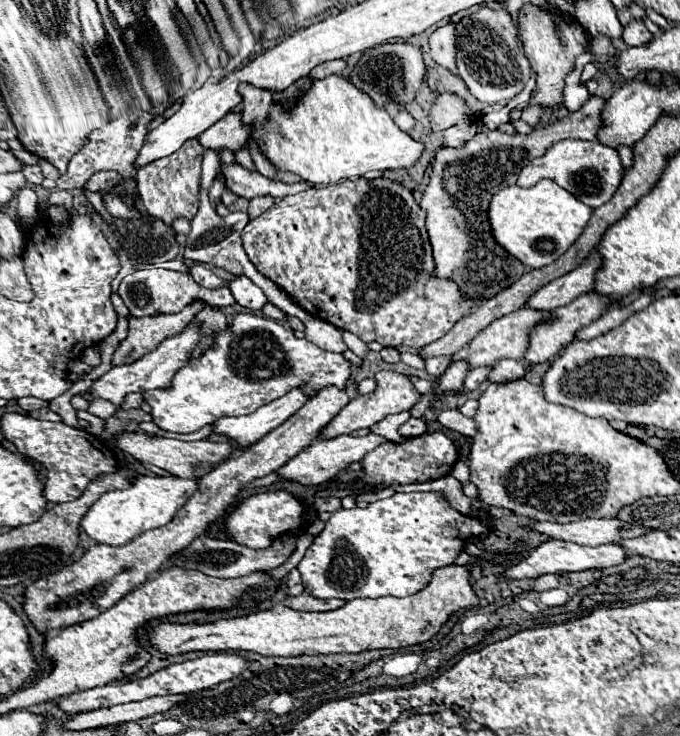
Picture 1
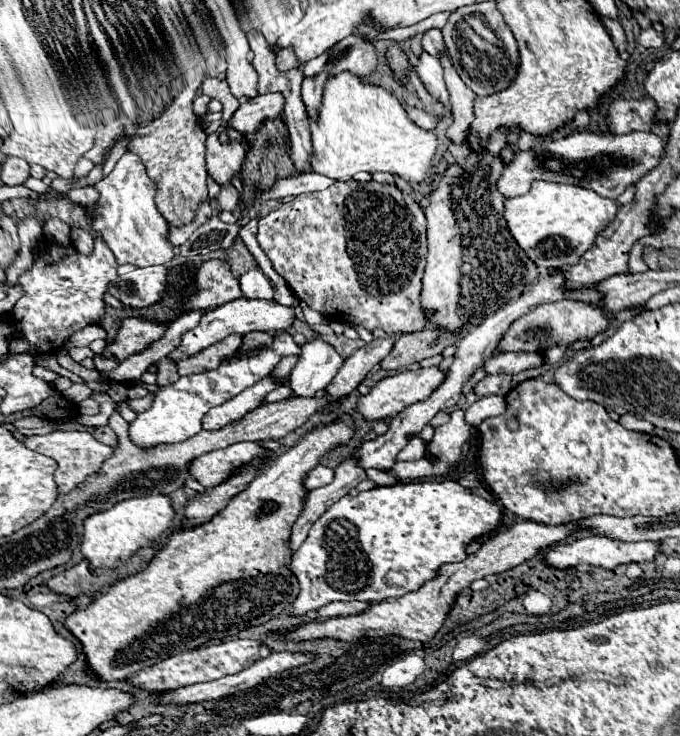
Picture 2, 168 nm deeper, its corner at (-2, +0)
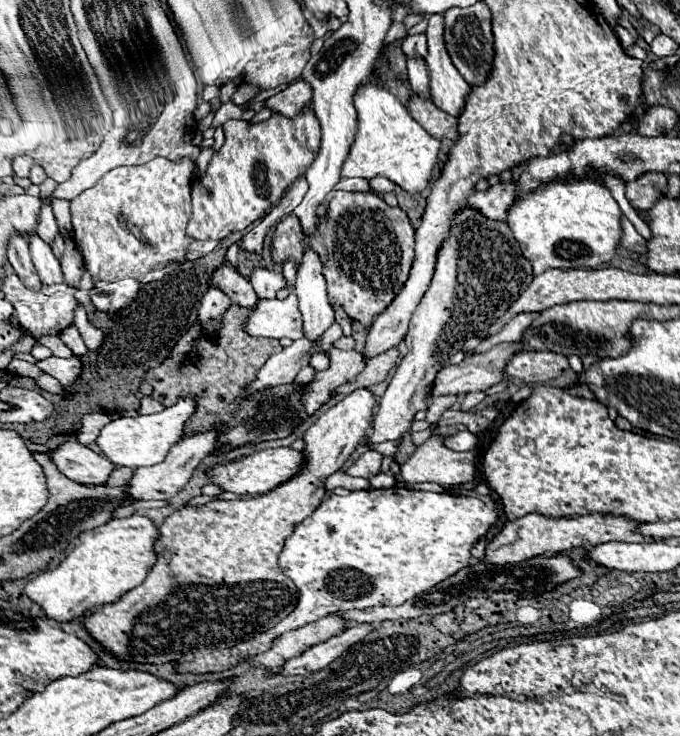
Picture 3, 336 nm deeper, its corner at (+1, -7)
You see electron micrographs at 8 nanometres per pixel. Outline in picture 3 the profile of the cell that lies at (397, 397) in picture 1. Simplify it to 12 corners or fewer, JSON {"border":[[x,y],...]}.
{"border":[[502,343],[438,371],[430,397],[486,391],[522,343]]}

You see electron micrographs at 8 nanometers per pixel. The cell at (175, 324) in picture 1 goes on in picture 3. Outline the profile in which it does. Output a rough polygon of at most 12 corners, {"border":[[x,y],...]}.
{"border":[[227,265],[214,271],[218,285],[240,307],[258,301],[248,279]]}

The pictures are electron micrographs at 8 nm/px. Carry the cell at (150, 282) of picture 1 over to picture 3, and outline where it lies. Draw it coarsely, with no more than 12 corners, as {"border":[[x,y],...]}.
{"border":[[132,277],[98,281],[90,299],[98,311],[116,313],[134,301],[142,283]]}

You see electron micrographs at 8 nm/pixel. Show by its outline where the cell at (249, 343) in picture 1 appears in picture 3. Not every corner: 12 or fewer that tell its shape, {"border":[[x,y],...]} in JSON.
{"border":[[192,397],[120,417],[96,443],[114,465],[164,461],[196,413]]}

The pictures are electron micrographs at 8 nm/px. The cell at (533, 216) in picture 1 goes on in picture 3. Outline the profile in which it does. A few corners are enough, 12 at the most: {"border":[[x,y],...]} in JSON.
{"border":[[594,181],[550,183],[506,223],[538,275],[610,261],[622,211]]}

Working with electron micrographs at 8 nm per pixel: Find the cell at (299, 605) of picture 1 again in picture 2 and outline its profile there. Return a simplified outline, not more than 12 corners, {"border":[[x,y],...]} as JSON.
{"border":[[331,602],[317,610],[321,620],[361,614],[369,602]]}

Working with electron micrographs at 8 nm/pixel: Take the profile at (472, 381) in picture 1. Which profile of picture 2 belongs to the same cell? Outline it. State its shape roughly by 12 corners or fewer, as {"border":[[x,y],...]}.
{"border":[[503,352],[487,374],[517,374],[545,364],[543,352]]}

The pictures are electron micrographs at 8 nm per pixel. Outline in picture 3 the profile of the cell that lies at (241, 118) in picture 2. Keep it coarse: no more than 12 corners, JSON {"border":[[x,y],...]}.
{"border":[[302,79],[268,97],[266,107],[296,117],[312,101]]}

